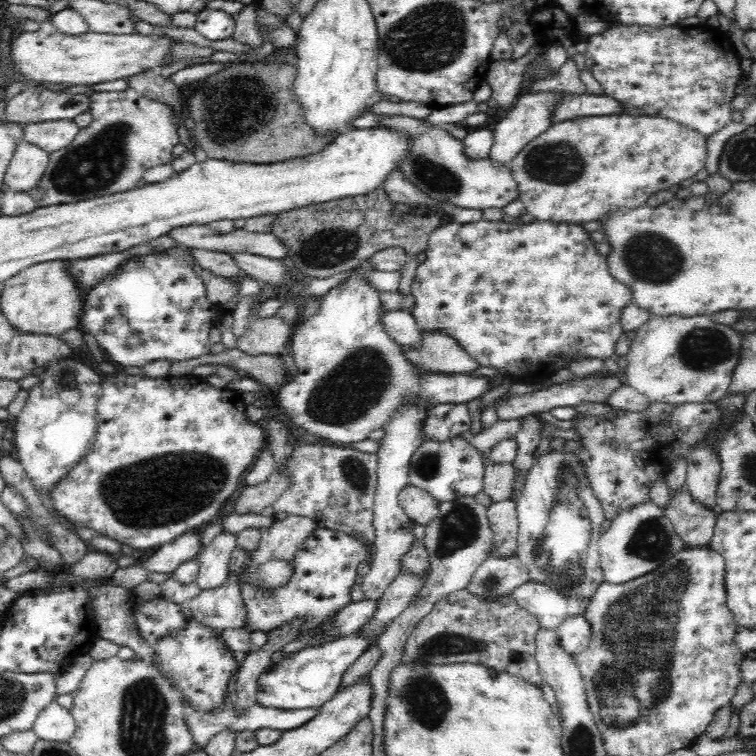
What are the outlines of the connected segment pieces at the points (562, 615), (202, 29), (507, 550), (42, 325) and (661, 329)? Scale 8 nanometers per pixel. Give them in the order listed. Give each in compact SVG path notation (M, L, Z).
M530 581L515 588L511 596L548 631L556 631L562 622L580 615L588 602L566 597L546 584Z
M202 9L195 13L194 28L208 40L224 40L232 37L235 17L222 10Z
M510 498L492 502L487 508L487 515L493 530L491 555L503 559L516 557L519 529L516 503Z
M58 260L34 264L4 282L1 309L10 324L22 332L60 334L62 330L80 327L83 295L70 273L71 261Z
M672 315L667 317L650 317L650 320L642 326L639 326L636 330L634 340L631 342L630 350L625 354L628 364L624 370L626 384L634 387L634 390L638 390L646 396L650 402L663 402L666 404L686 404L686 403L702 403L712 402L714 400L720 400L726 395L726 390L730 386L730 380L732 380L732 370L734 366L738 364L738 358L740 358L740 338L741 334L730 329L730 327L723 325L722 323L714 323L708 315L694 315L693 317L682 318L678 315Z

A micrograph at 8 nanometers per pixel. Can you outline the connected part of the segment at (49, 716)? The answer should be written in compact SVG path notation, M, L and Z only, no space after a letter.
M56 701L45 706L32 726L37 738L69 742L77 726L72 713Z

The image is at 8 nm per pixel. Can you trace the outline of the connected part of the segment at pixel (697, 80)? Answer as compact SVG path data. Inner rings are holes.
M622 25L604 29L587 38L585 68L603 88L603 94L618 102L628 102L651 117L661 116L698 131L710 138L732 122L731 102L736 86L742 80L741 58L726 32L715 31L711 26L640 26Z

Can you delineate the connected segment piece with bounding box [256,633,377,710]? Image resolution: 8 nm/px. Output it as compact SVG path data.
M350 634L342 640L312 646L298 650L296 653L284 656L277 664L258 676L257 704L264 708L280 710L302 710L305 708L320 708L329 702L339 691L342 674L362 652L365 652L377 640L367 642L359 634Z

